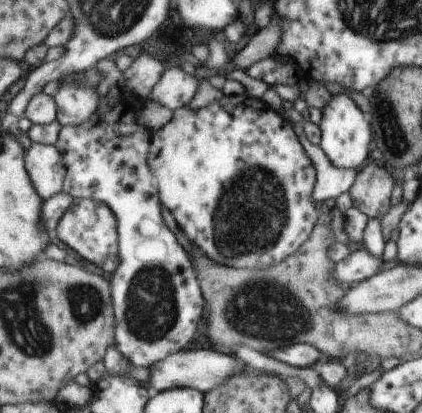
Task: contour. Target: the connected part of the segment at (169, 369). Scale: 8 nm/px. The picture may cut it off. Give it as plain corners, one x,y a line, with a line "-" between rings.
190,349
172,352
147,369
149,373
147,382
152,389
162,391
175,387
186,387
200,390
202,393
210,391
212,388
219,386
229,378
230,374
243,370
246,367
242,361
235,356
230,357
225,354
212,351
212,349

